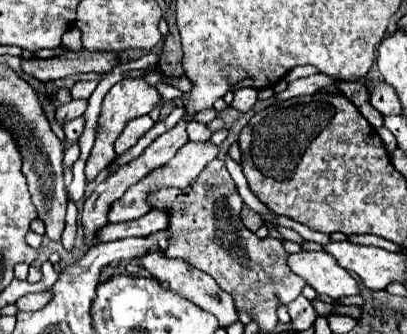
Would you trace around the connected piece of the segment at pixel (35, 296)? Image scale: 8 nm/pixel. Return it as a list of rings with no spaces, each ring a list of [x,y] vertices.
[[[53,289],[29,293],[17,301],[17,307],[19,307],[19,311],[37,311],[37,309],[43,309],[51,299],[53,299]]]

